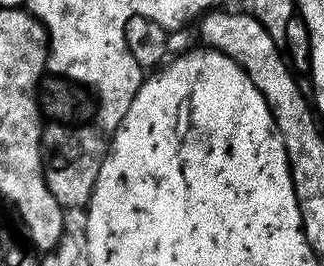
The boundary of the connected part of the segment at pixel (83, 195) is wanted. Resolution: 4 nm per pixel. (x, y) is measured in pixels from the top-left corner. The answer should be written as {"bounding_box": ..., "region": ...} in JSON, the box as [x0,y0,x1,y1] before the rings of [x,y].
{"bounding_box":[41,124,108,210],"region":[[[47,124],[41,130],[44,146],[44,168],[48,191],[56,195],[56,203],[62,205],[63,210],[81,210],[89,206],[90,196],[96,187],[96,179],[100,175],[100,167],[106,158],[108,141],[93,124],[56,125]]]}

